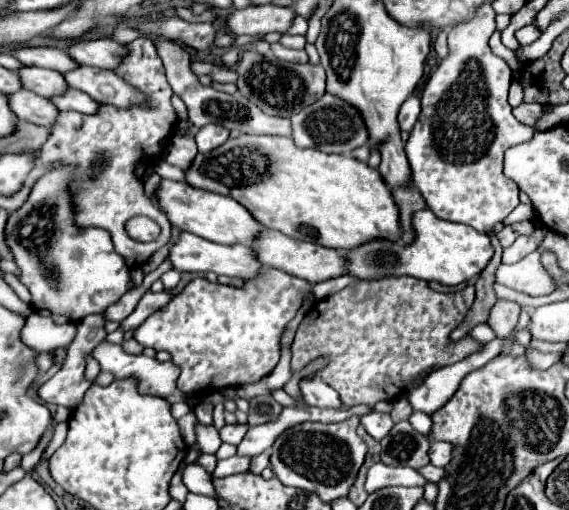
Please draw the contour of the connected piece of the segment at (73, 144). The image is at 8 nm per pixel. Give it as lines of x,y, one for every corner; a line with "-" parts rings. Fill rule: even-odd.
137,38
125,44
127,54
121,64
113,70
127,84
145,94
147,104
131,108
115,108
111,104
101,104
97,114
81,112
59,112
57,120
51,124
47,142
41,146
43,162
61,160
63,164
75,164
73,176
73,200
75,200
75,220
77,226
99,226
105,228
115,244
115,250
125,256
129,266
145,264
153,252
165,246
171,238
171,224
165,220
163,212
155,208
151,198
145,194
141,180
135,176
135,164
139,160
157,160
161,158
163,148
173,132
177,122
175,110
171,106
171,86
167,84
163,60
157,54
157,48
149,38
-
135,216
147,216
155,220
161,228
161,234
153,242
133,240
125,226
127,220

